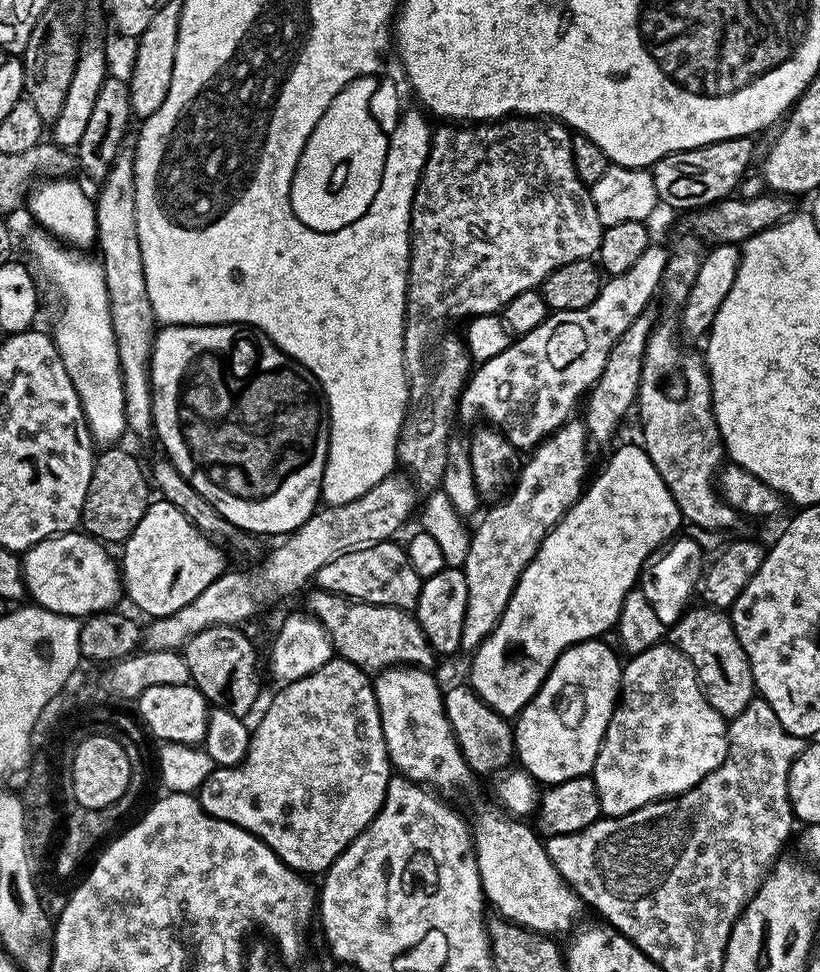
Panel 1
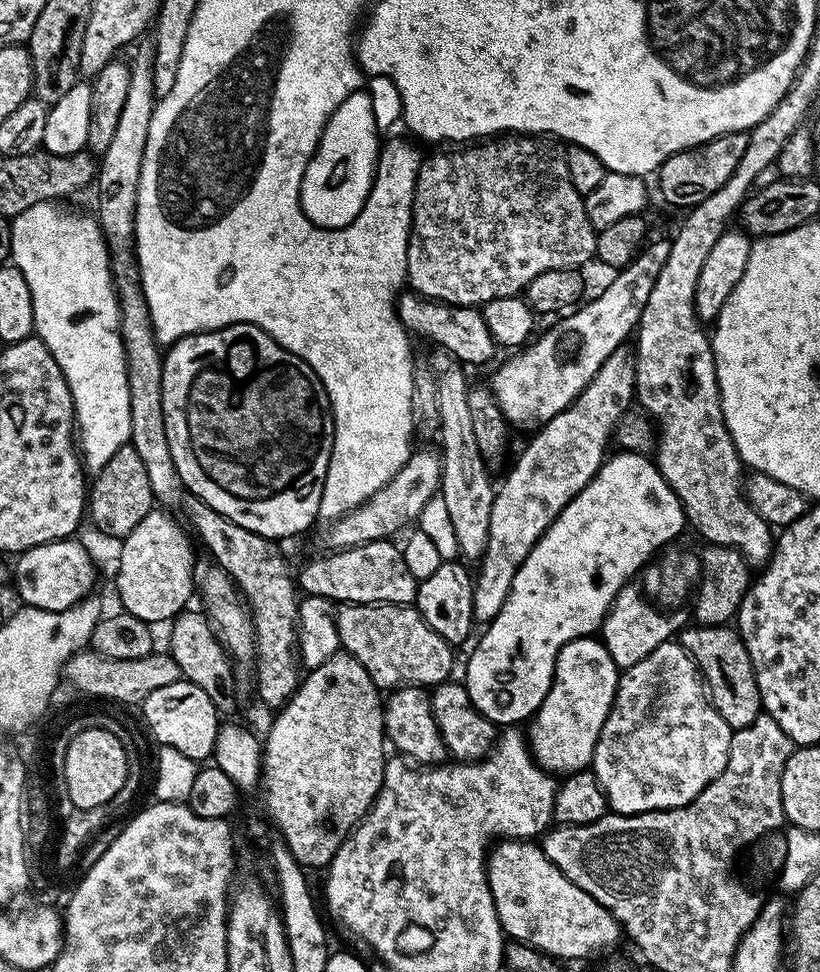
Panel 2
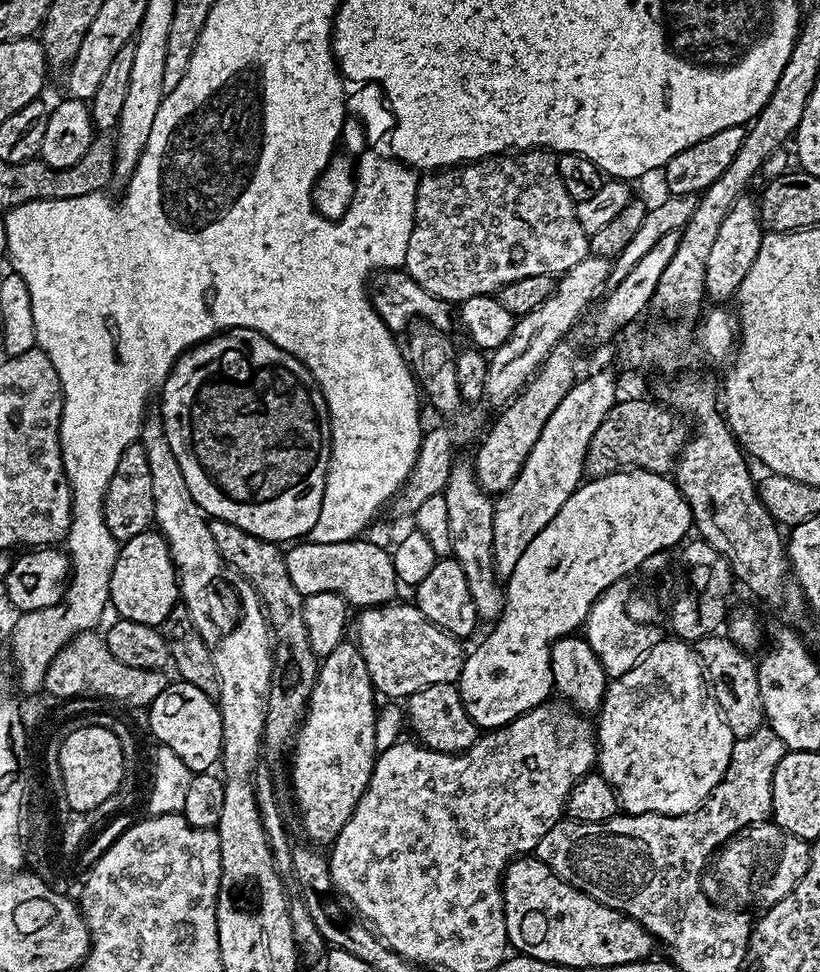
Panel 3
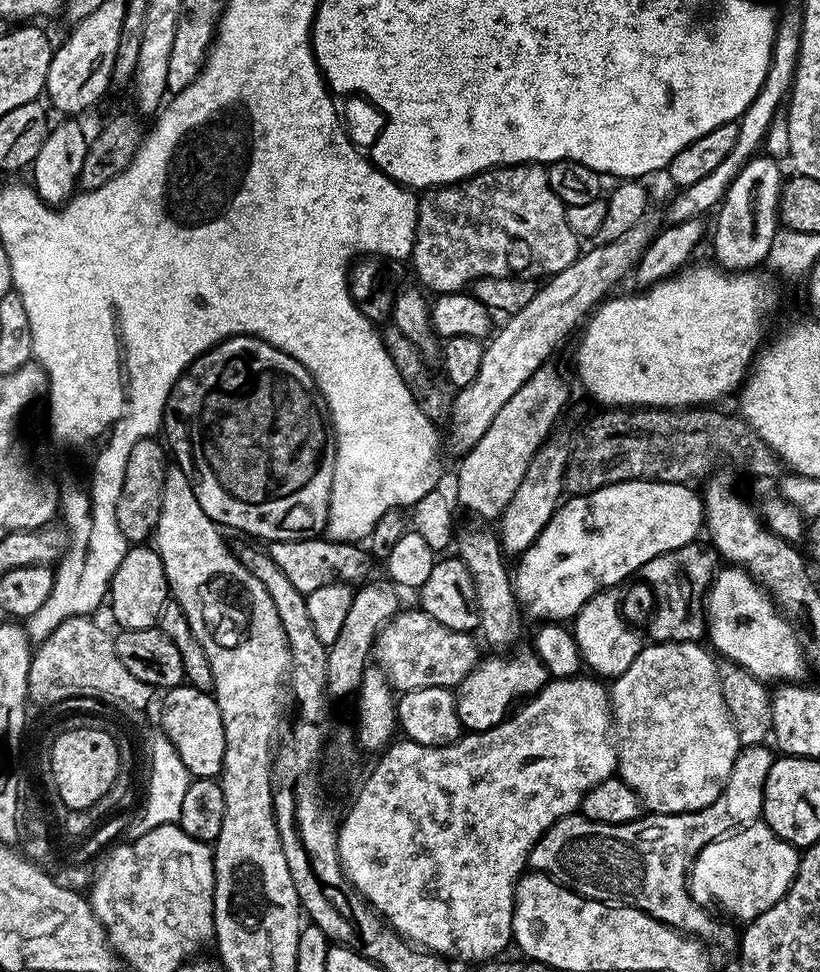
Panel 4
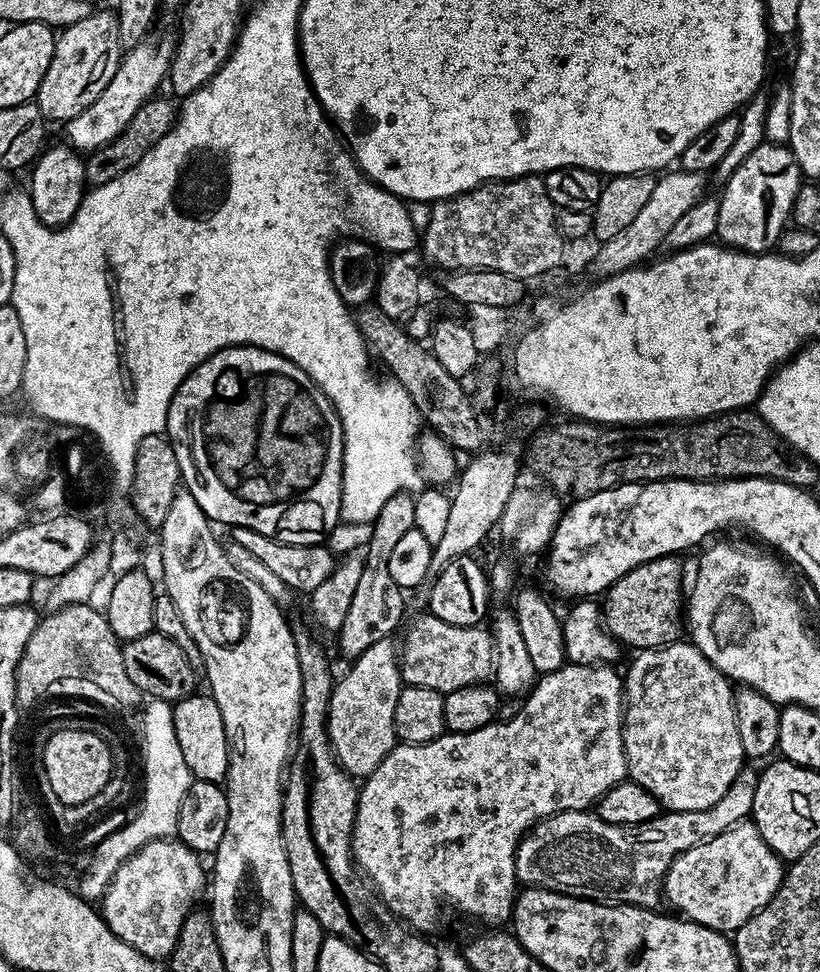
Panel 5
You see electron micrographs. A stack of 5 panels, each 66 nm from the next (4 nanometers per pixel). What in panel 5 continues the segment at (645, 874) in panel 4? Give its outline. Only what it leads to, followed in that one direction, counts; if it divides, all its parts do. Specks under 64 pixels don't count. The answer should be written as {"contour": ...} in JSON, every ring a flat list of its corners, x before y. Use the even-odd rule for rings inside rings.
{"contour":[[745,766,738,774,738,778,734,778,734,782,730,786,730,790,726,790,726,794,714,806,709,809,698,810,697,812,669,812,654,817,650,822,642,822,641,824,607,824,602,822,600,817,593,814,591,811,583,812,559,812,553,816,547,816,545,820,539,820,529,832,524,834,524,839,520,841,516,848,516,878,521,885,530,888,548,888,551,892,561,892,567,896,581,896,583,900,598,900,610,904,635,904,637,908,651,908,653,910,661,907,662,904,662,885,664,876,668,872,669,866,677,856,681,856,686,850,690,850,696,844,702,843,704,840,709,840,711,836,717,836,727,830,727,828,735,828,737,824,747,821,752,814,754,806,754,790,758,786,757,769,752,769,752,766]]}

